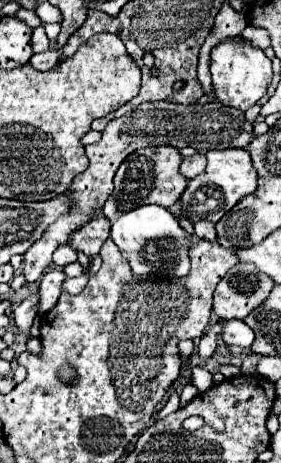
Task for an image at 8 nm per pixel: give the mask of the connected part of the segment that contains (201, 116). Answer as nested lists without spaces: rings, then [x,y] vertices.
[[[167,100],[159,102],[141,102],[139,108],[133,110],[133,114],[125,114],[117,120],[111,120],[103,136],[97,144],[85,146],[85,154],[89,158],[89,168],[81,172],[79,176],[73,178],[67,198],[71,202],[71,210],[63,214],[63,218],[55,220],[45,232],[43,238],[39,238],[25,254],[23,254],[23,276],[27,282],[36,282],[39,276],[49,268],[51,264],[51,254],[57,250],[57,246],[69,244],[69,238],[75,230],[79,230],[87,220],[93,218],[97,208],[103,208],[105,200],[113,192],[113,176],[127,158],[127,154],[133,154],[139,148],[147,146],[173,146],[173,148],[183,148],[191,146],[195,150],[213,150],[213,148],[245,148],[251,138],[253,138],[253,126],[245,120],[245,114],[241,110],[229,108],[229,106],[219,106],[219,102],[211,104],[171,104]]]

